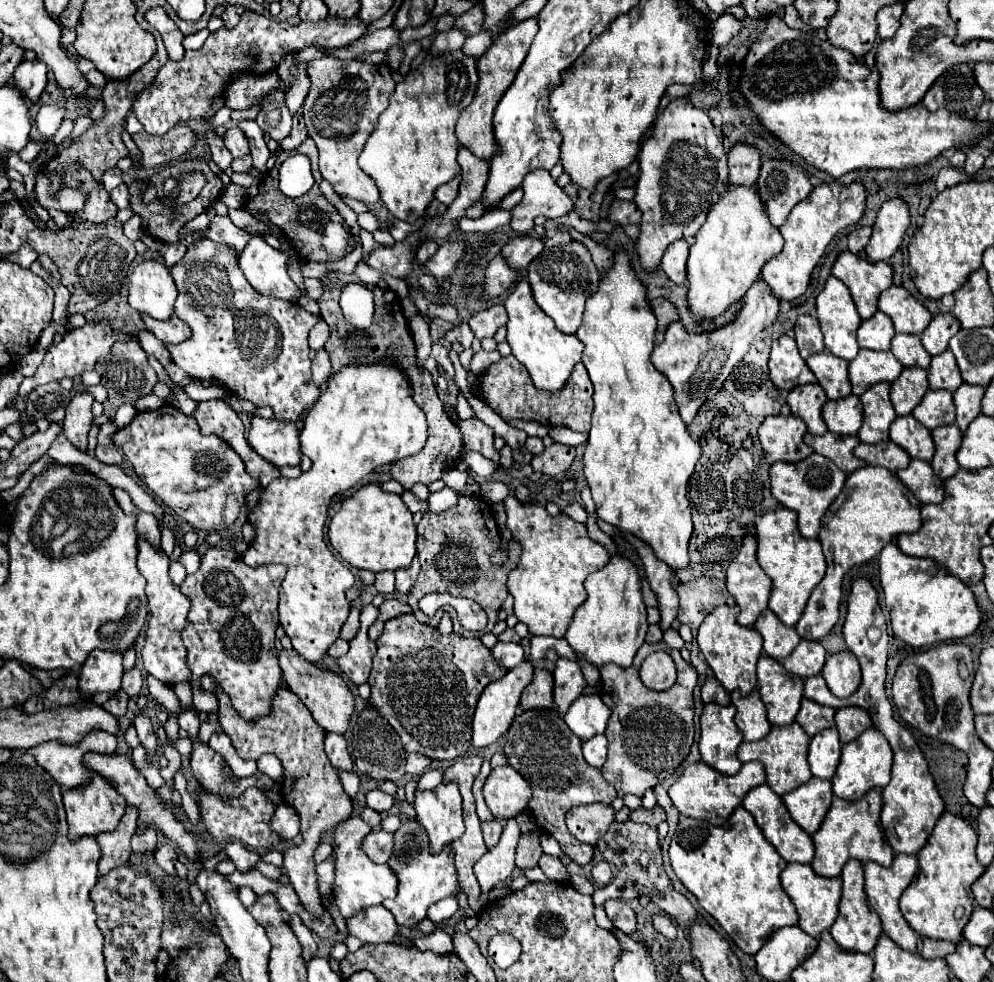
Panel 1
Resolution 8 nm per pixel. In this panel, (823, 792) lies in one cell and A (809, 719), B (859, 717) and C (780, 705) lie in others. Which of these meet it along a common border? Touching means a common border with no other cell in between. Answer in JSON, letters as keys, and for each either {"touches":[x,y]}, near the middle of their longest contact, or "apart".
{"A":"apart","B":"apart","C":"apart"}

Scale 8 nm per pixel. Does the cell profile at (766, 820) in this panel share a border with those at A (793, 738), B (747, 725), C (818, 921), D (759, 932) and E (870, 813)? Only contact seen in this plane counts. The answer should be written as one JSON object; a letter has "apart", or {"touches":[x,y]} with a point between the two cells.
{"A":{"touches":[773,790]},"B":"apart","C":{"touches":[799,862]},"D":{"touches":[764,835]},"E":{"touches":[813,847]}}

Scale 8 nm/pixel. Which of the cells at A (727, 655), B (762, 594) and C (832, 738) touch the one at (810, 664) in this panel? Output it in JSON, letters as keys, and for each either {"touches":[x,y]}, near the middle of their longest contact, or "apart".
{"A":"apart","B":"apart","C":"apart"}

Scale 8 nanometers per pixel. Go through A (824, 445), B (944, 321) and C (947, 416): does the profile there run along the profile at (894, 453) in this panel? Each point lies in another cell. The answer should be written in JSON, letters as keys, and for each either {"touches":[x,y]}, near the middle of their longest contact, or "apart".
{"A":{"touches":[856,455]},"B":"apart","C":"apart"}

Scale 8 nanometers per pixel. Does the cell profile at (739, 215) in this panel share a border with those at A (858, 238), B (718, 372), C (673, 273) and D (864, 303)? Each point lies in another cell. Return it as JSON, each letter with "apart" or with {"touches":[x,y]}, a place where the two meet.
{"A":"apart","B":{"touches":[748,289]},"C":{"touches":[686,263]},"D":"apart"}

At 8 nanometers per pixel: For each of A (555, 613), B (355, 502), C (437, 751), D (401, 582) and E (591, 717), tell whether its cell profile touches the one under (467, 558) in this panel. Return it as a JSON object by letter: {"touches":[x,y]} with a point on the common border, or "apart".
{"A":{"touches":[515,566]},"B":{"touches":[415,540]},"C":{"touches":[420,621]},"D":{"touches":[418,573]},"E":"apart"}

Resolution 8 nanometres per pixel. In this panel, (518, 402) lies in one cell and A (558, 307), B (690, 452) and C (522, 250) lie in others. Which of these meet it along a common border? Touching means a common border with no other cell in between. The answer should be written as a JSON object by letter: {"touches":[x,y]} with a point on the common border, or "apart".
{"A":"apart","B":{"touches":[592,395]},"C":"apart"}

